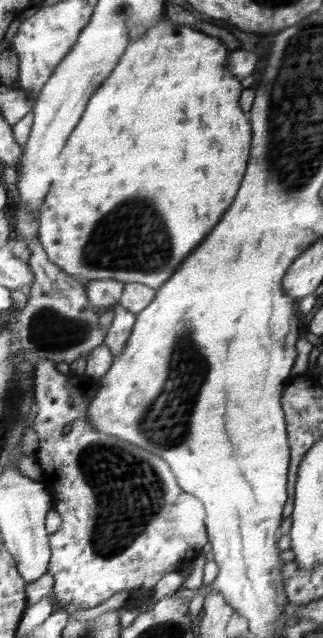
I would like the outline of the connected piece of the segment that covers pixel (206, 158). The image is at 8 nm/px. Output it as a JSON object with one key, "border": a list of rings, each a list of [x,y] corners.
{"border":[[[161,20],[158,25],[149,28],[149,32],[140,40],[134,41],[122,57],[121,64],[114,73],[105,81],[98,93],[90,100],[90,105],[82,118],[81,124],[69,138],[69,144],[60,155],[60,167],[54,175],[52,189],[48,193],[46,203],[39,211],[40,235],[38,240],[47,249],[49,258],[61,265],[66,273],[75,278],[88,279],[91,283],[100,279],[118,279],[129,283],[143,283],[162,289],[174,272],[184,263],[191,252],[201,244],[206,236],[217,227],[220,217],[230,209],[234,195],[240,187],[240,181],[244,177],[244,171],[248,167],[248,151],[250,151],[250,121],[246,113],[240,111],[238,99],[240,93],[245,91],[240,87],[240,81],[230,75],[226,69],[226,61],[233,53],[226,49],[226,45],[217,37],[206,35],[201,31],[182,25],[181,22]]]}

